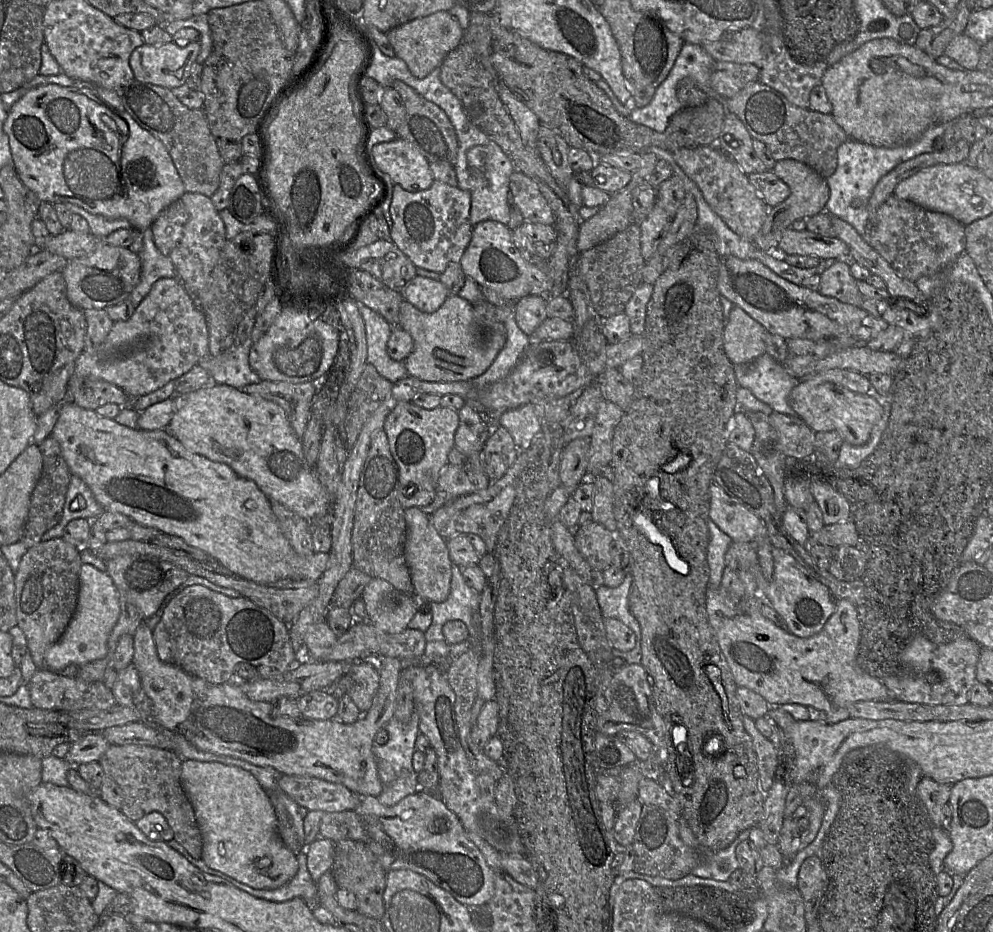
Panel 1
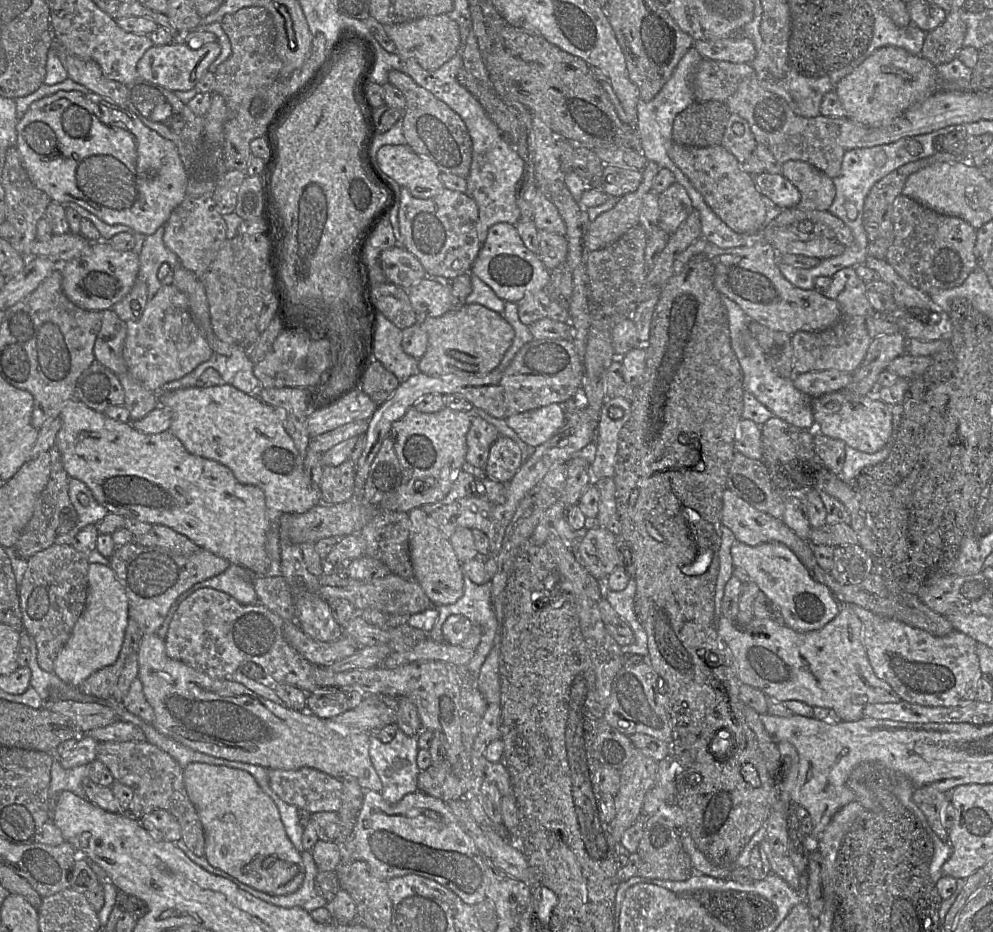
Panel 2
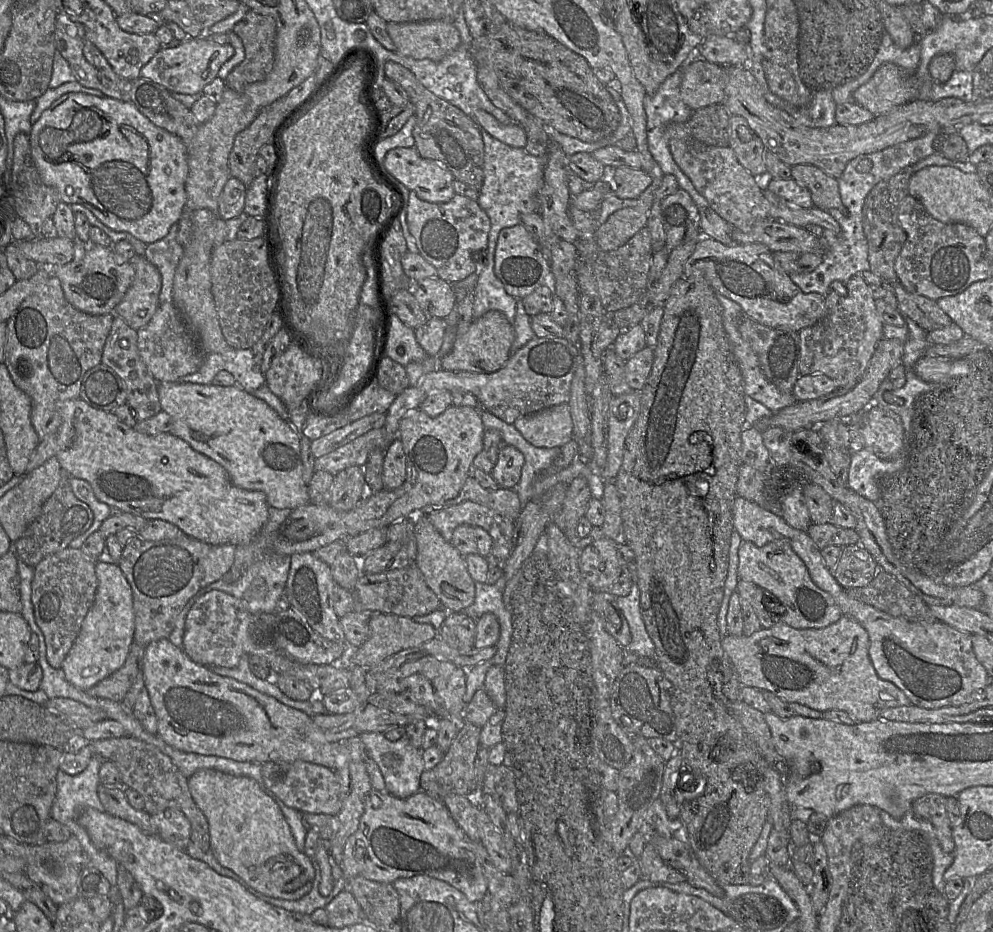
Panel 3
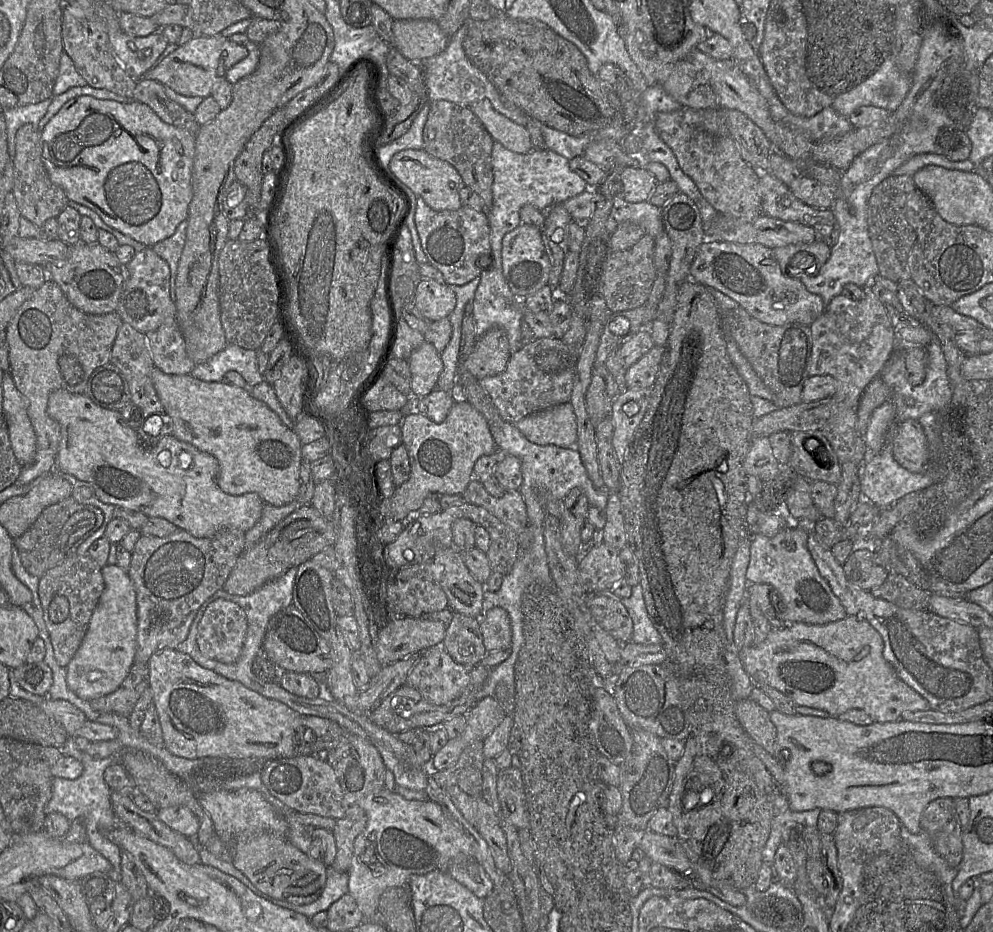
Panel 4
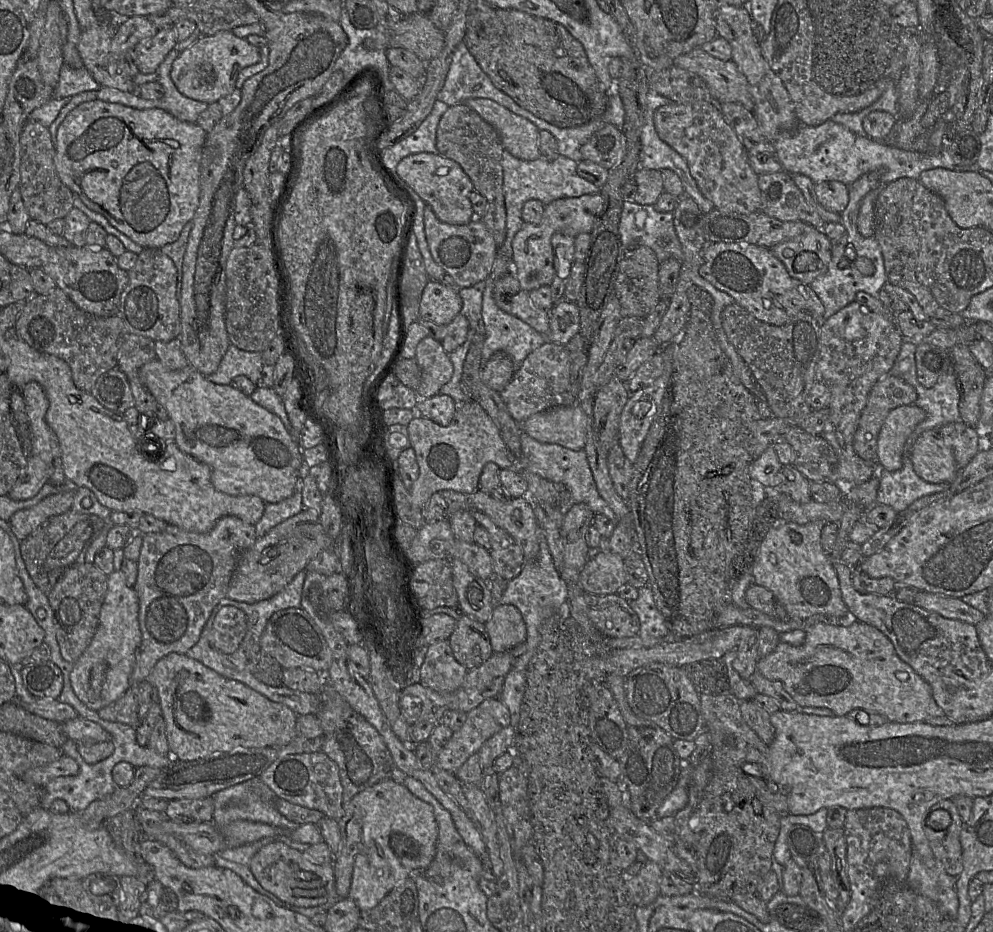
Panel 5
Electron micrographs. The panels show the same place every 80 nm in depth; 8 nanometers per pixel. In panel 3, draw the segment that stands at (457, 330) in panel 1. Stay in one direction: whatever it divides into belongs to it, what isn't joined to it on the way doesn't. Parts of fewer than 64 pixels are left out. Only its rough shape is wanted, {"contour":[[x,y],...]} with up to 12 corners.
{"contour":[[488,311],[457,335],[440,369],[496,372],[511,357],[514,327]]}

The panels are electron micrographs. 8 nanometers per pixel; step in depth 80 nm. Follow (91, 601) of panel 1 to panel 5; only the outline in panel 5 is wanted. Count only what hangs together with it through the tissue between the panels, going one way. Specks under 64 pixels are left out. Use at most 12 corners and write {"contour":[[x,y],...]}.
{"contour":[[107,576],[96,632],[69,676],[96,712],[129,687],[139,600]]}

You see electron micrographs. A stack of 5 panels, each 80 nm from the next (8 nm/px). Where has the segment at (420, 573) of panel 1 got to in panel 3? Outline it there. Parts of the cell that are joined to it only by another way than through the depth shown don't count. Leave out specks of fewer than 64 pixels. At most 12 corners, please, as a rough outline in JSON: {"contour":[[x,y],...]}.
{"contour":[[418,512],[415,565],[441,607],[461,612],[475,581],[459,551]]}

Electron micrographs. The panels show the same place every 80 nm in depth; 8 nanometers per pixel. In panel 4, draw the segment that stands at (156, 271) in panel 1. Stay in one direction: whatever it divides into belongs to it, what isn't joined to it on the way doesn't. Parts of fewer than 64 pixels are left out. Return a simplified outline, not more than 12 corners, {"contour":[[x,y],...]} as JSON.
{"contour":[[188,221],[152,250],[170,267],[170,295],[176,299],[176,275]]}

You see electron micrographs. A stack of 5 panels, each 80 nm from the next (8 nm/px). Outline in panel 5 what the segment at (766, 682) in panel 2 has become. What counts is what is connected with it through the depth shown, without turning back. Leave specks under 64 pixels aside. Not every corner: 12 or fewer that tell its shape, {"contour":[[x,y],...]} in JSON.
{"contour":[[805,626],[757,672],[801,707],[945,716],[877,628]]}

